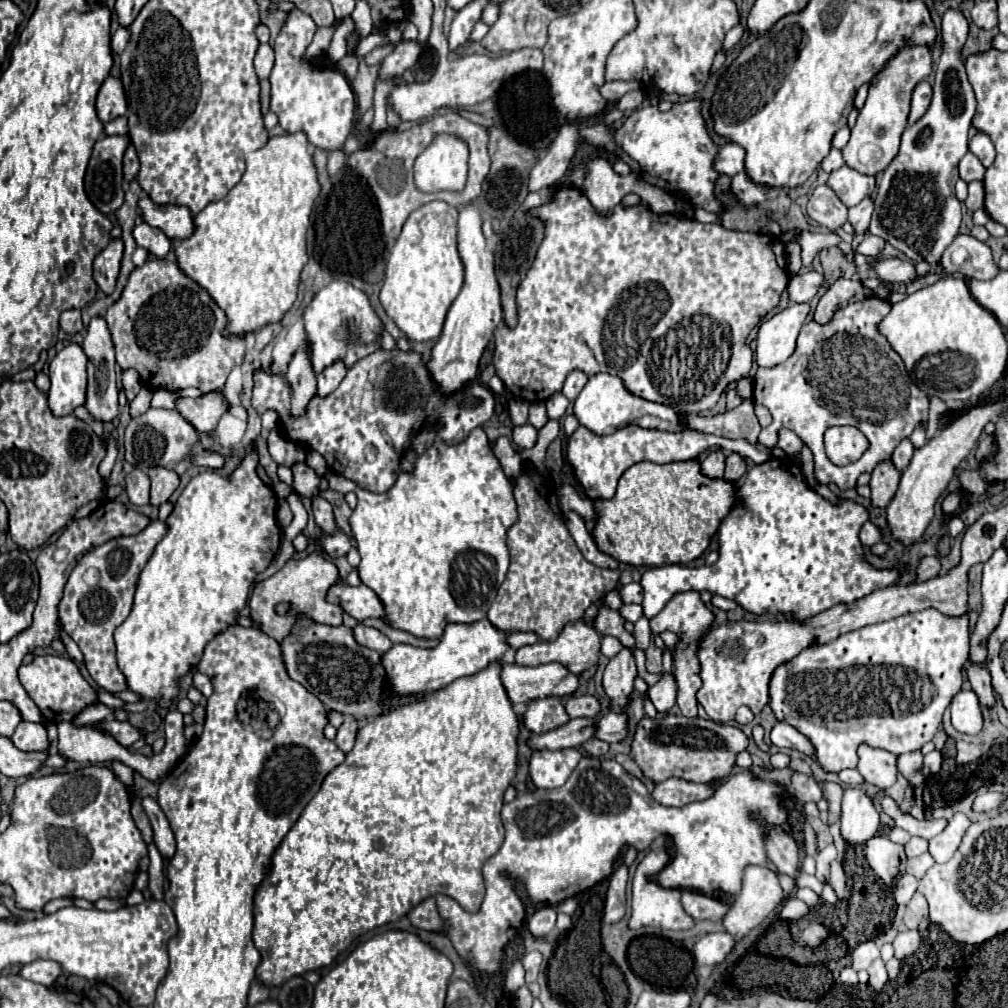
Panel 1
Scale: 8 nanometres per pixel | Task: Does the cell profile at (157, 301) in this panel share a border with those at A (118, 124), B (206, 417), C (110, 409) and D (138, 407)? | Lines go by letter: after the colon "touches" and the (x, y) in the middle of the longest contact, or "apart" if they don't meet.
A: apart
B: touches (213, 390)
C: touches (111, 340)
D: touches (149, 387)

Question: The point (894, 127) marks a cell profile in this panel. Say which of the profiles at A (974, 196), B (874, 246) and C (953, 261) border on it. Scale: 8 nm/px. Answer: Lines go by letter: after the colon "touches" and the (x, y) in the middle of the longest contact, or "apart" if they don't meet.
A: apart
B: apart
C: apart

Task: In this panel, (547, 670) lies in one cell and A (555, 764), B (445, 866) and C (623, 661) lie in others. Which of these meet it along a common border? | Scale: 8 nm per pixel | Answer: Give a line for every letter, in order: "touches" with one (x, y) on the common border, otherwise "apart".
A: apart
B: touches (505, 688)
C: apart

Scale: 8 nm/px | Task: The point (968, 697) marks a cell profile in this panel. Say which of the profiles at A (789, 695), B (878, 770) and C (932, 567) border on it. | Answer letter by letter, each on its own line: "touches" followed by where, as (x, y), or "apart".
A: touches (952, 697)
B: apart
C: apart

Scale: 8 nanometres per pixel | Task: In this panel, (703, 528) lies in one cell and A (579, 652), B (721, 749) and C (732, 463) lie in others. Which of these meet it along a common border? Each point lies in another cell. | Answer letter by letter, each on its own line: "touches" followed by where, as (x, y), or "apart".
A: apart
B: apart
C: touches (727, 480)

